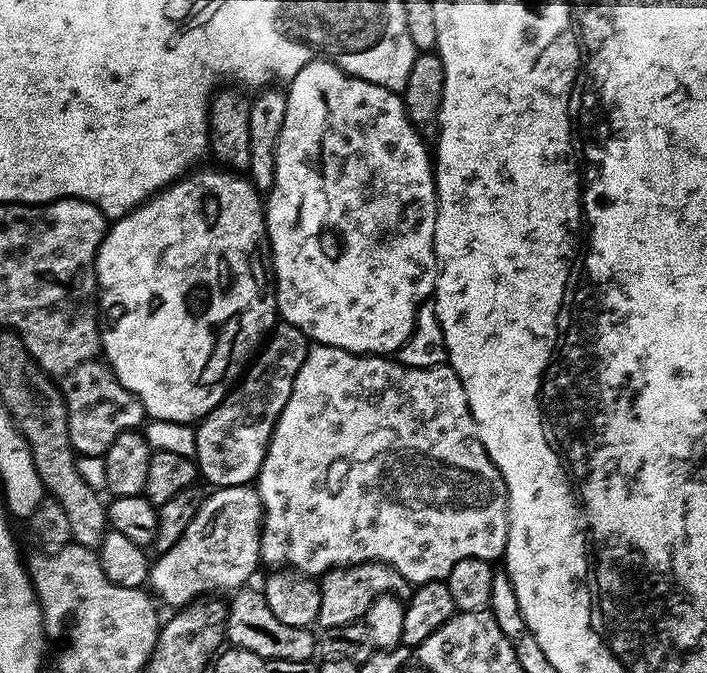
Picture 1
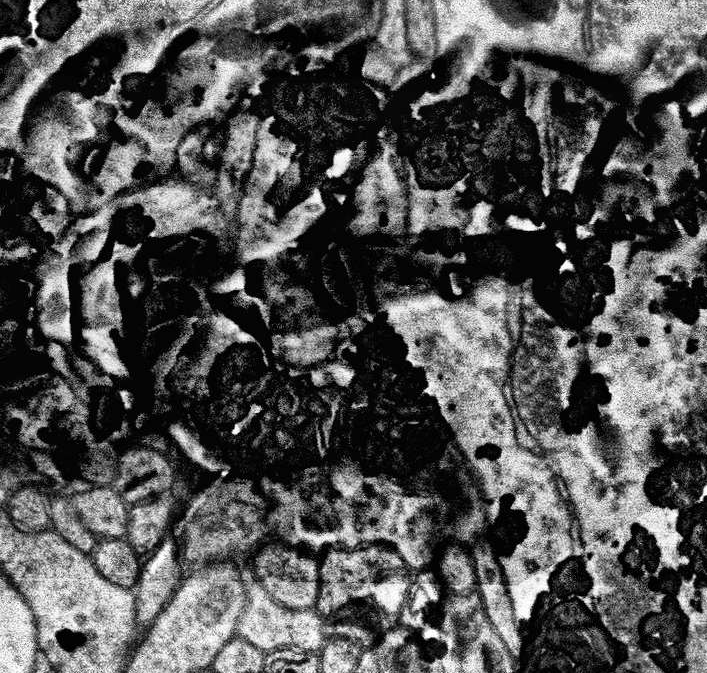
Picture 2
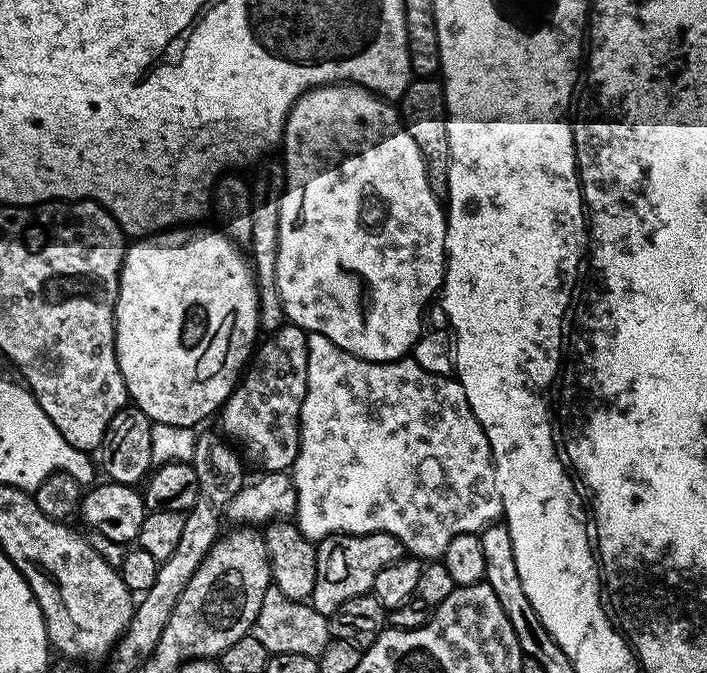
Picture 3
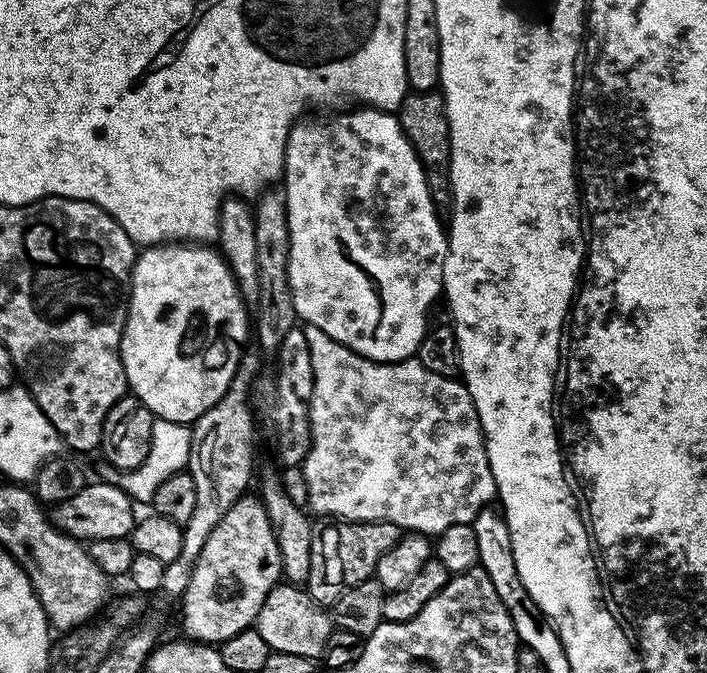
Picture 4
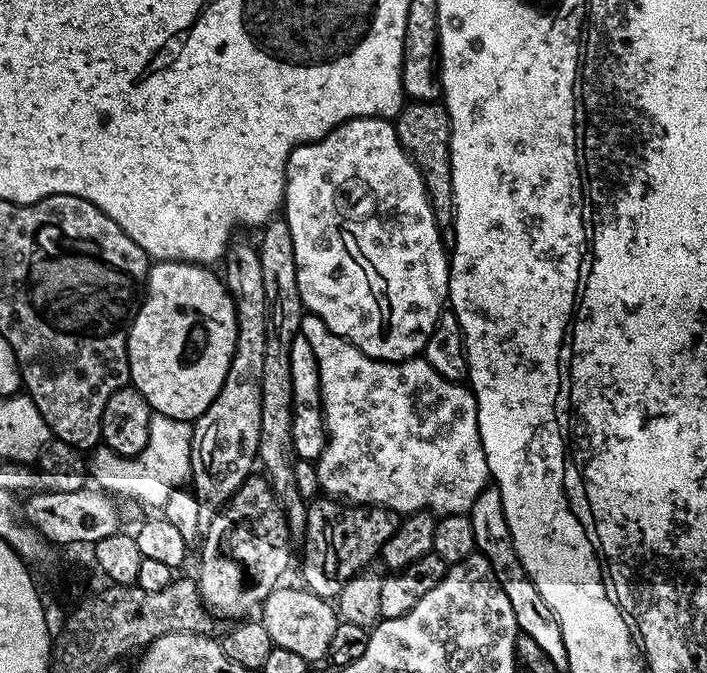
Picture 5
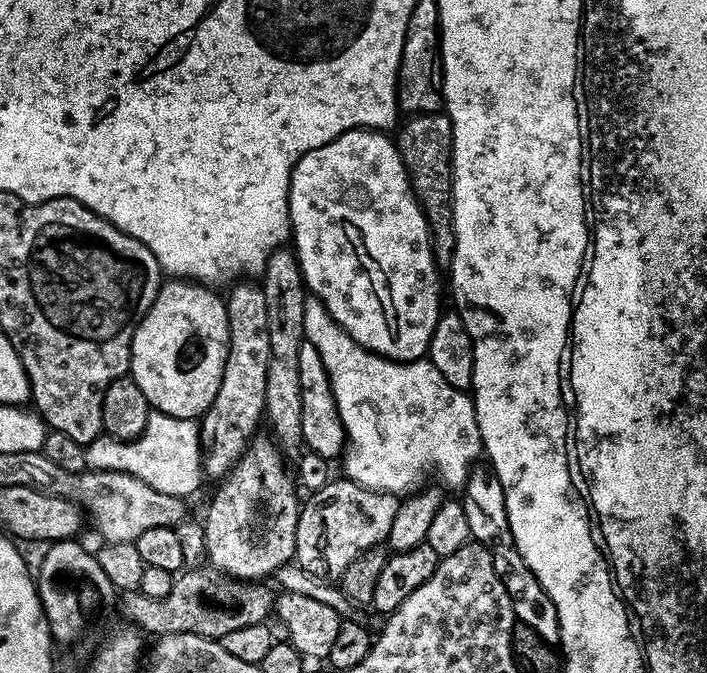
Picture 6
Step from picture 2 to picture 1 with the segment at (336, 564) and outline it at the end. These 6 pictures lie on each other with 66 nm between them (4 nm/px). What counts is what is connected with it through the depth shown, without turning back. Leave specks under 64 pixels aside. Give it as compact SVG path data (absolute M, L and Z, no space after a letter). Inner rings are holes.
M367 560L361 564L347 564L345 568L332 568L319 577L322 606L318 606L318 624L321 629L334 626L346 626L363 621L370 610L374 598L379 596L399 596L407 598L412 595L413 585L408 583L398 570L377 560Z

